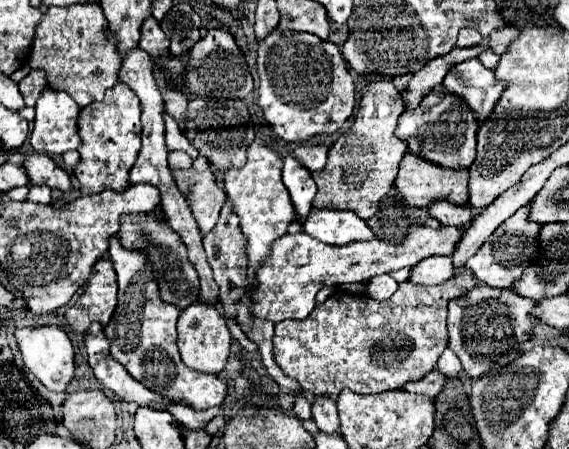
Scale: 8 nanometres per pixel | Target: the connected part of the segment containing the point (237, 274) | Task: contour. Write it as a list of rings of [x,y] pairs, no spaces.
[[[227,200],[221,208],[221,216],[213,228],[213,232],[209,232],[203,238],[203,246],[209,258],[209,266],[213,270],[213,280],[219,286],[219,302],[223,306],[225,318],[237,318],[235,312],[235,302],[241,302],[247,294],[247,250],[245,250],[247,240],[243,240],[243,232],[239,228],[239,216],[235,216],[231,202]]]

